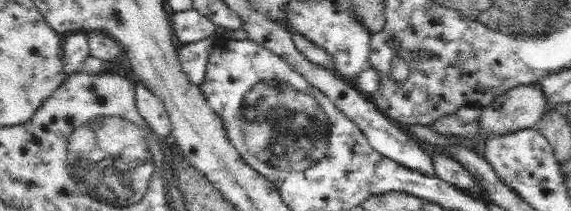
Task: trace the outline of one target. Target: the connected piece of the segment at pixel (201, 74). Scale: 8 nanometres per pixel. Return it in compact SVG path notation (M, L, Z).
M211 35L204 40L193 43L184 43L178 47L178 59L182 71L188 75L190 82L202 84L206 76L206 64L214 48L214 37Z

